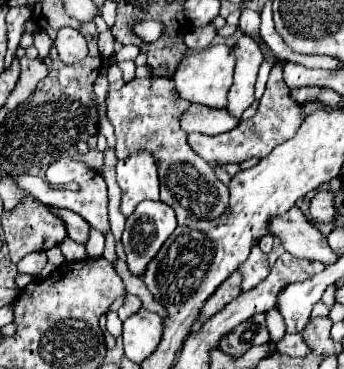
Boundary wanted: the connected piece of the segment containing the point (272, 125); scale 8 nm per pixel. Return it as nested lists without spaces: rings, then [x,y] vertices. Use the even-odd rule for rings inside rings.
[[[274,65],[274,69],[270,71],[268,83],[266,83],[266,91],[260,99],[260,107],[256,111],[256,115],[250,121],[240,121],[238,127],[234,127],[232,135],[222,133],[222,135],[202,135],[202,133],[190,133],[188,135],[188,145],[194,149],[196,155],[200,155],[204,161],[208,161],[216,173],[216,177],[224,183],[228,183],[228,173],[224,171],[224,165],[228,163],[242,163],[250,157],[266,157],[278,143],[290,139],[296,129],[302,123],[302,105],[292,101],[288,97],[288,87],[282,81],[282,65]]]

